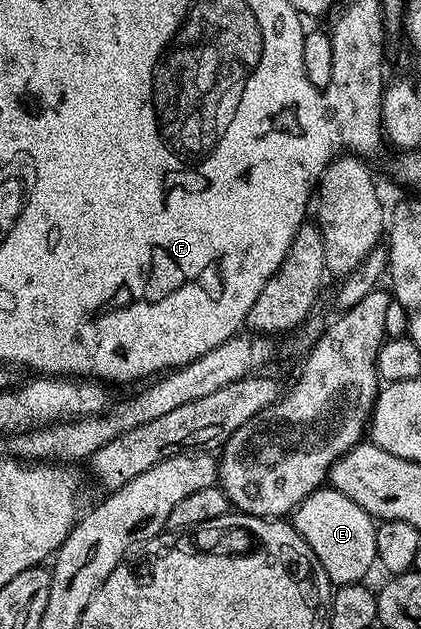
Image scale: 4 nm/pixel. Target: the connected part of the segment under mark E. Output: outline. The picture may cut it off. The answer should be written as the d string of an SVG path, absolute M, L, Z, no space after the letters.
M332 487L317 489L308 499L304 499L292 514L294 529L308 547L320 559L320 567L335 586L356 585L367 580L370 568L375 568L376 555L376 521L348 495Z

